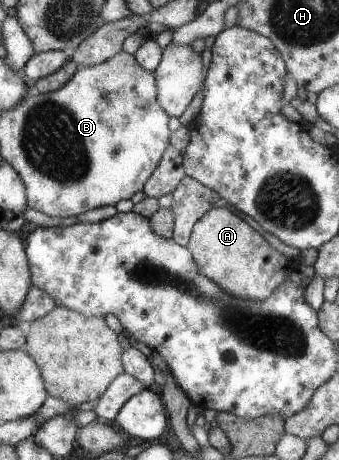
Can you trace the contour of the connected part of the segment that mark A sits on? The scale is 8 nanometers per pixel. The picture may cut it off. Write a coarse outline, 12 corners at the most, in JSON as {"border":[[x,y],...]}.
{"border":[[214,207],[185,247],[198,272],[261,301],[288,279],[284,258],[234,211]]}

